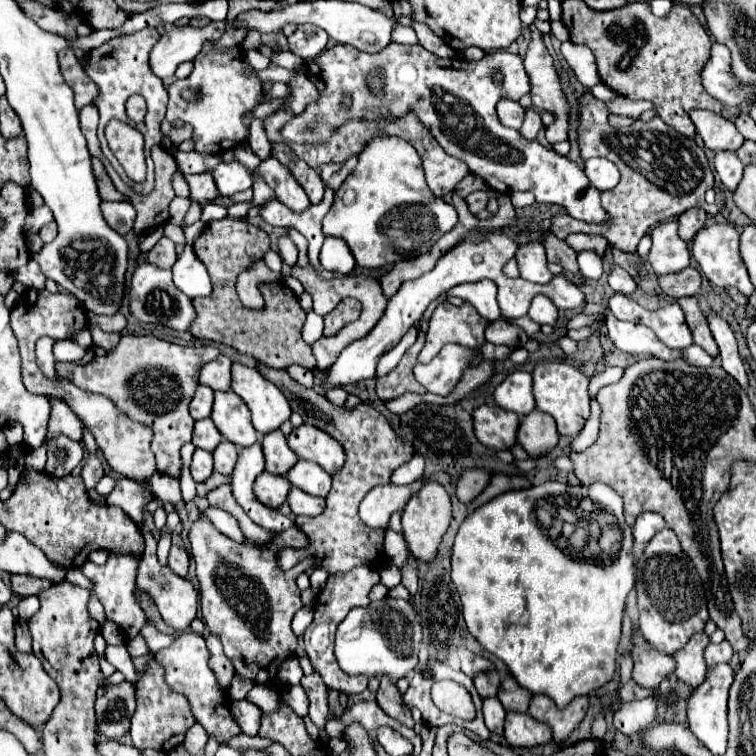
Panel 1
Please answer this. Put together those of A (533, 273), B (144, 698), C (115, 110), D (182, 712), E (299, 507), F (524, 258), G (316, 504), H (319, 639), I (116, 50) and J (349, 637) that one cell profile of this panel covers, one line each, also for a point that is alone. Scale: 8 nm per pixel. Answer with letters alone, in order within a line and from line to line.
A F
B D
C I
E G
H
J

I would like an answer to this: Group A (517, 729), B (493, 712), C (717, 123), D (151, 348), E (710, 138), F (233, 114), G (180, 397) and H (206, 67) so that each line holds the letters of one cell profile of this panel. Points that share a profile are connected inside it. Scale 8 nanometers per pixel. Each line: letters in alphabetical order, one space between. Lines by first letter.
A
B
C E
D G
F H

